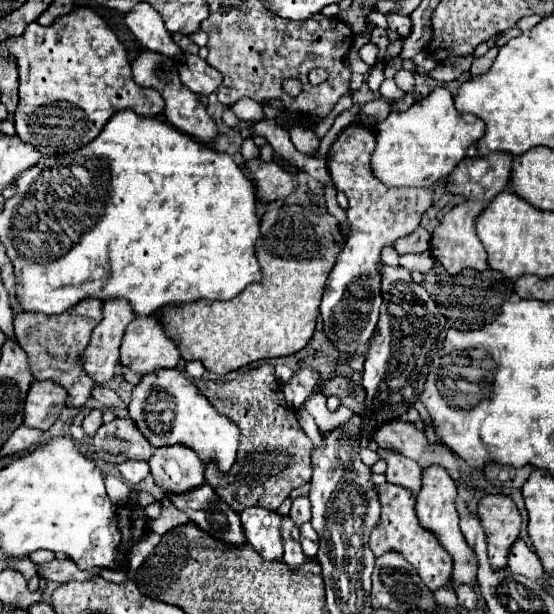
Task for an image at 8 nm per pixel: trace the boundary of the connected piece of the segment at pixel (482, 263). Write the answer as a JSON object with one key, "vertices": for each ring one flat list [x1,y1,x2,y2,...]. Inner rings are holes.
{"vertices":[[467,200,462,202,459,206,455,206,453,210,449,210,441,224,437,226,437,230,433,232,431,238,431,252,433,258,449,272,449,274,457,274,463,268,475,268,475,270,487,270,487,254,485,248,475,232,475,222,479,218,479,214,487,208,487,202,479,202,479,200]]}

